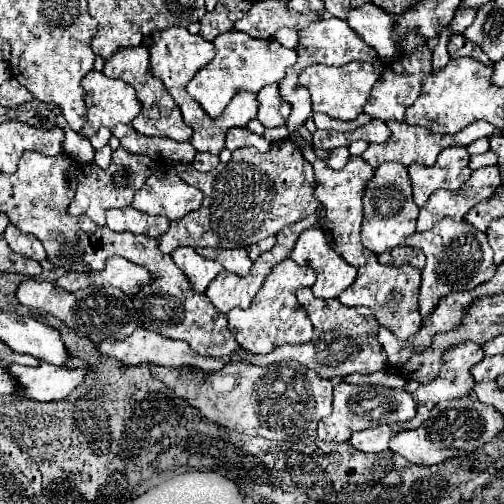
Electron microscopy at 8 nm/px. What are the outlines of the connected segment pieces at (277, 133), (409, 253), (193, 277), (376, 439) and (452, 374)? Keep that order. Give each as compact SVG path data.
M266 128L264 134L262 134L268 142L278 142L278 140L284 140L290 136L290 132L286 128Z
M398 246L394 250L382 252L378 256L378 260L382 264L412 264L416 268L424 268L424 264L426 264L422 250L414 250L414 248L408 248L408 246Z
M190 246L174 250L172 252L172 260L188 276L188 280L192 282L192 286L194 286L196 292L206 292L208 284L222 272L222 266L218 262L202 258Z
M408 420L408 422L394 422L394 424L386 424L386 426L360 430L360 432L354 432L348 442L360 452L370 452L370 454L384 452L388 448L388 442L390 442L392 434L396 434L396 430L416 428L418 424L420 424L420 420Z
M460 342L450 346L442 354L442 370L440 374L428 382L418 386L416 398L418 402L426 406L434 406L442 400L454 400L462 398L472 388L472 376L470 368L484 358L484 352L474 342Z

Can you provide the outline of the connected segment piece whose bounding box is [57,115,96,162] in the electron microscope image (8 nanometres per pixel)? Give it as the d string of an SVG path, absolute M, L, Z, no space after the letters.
M60 115L57 118L57 125L64 131L63 153L70 156L76 162L92 162L94 160L94 148L86 138L74 132L65 118Z

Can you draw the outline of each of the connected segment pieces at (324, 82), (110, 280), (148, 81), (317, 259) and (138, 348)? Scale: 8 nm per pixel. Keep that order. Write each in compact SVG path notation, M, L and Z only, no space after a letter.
M382 60L376 62L350 62L346 66L324 66L324 64L314 64L303 70L299 76L299 82L310 90L312 98L316 100L316 112L328 114L330 118L336 120L354 120L358 114L362 114L364 104L370 96L370 90L374 82L380 78L384 70Z
M112 256L106 260L104 270L78 273L68 271L56 280L56 286L62 290L78 290L90 285L113 286L124 294L134 296L140 288L150 282L150 270L138 266L121 256Z
M148 48L120 50L120 54L114 54L112 58L108 58L102 72L108 78L124 80L126 84L130 84L136 90L136 98L142 104L140 116L136 116L132 122L136 132L146 134L146 136L166 136L166 138L172 138L176 142L186 142L192 138L192 128L188 124L184 124L180 108L176 106L176 102L172 102L170 94L164 90L164 84L158 78L152 78L148 74Z
M308 228L300 234L290 258L300 266L316 270L318 280L312 286L316 298L338 298L356 278L356 268L346 264L326 242L320 228Z
M138 326L134 330L134 334L126 336L124 340L114 340L114 342L100 342L96 344L96 352L110 356L126 366L136 366L136 364L156 364L156 366L194 366L200 368L204 372L212 372L212 370L220 370L224 366L224 358L210 358L210 356L200 356L196 352L192 352L192 348L188 346L188 342L180 342L180 340L172 340L172 338L164 338L156 332L144 330L142 326Z

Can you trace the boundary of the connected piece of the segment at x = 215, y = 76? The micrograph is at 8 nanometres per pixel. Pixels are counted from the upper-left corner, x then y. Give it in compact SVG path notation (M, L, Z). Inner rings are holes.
M230 30L226 34L220 34L214 40L216 56L210 64L206 64L186 86L188 94L212 116L220 116L220 112L226 108L226 104L232 100L234 94L242 90L260 92L268 84L276 84L286 76L286 68L294 66L296 62L296 50L284 48L274 38L258 40L244 32Z

